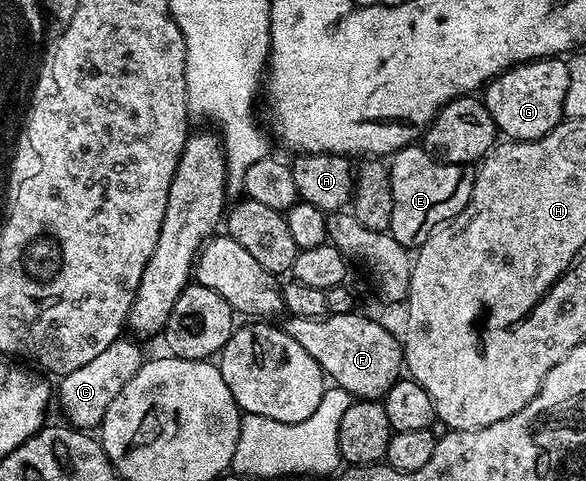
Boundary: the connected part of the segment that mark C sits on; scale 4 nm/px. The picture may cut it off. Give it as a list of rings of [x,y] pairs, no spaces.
[[[121,338],[110,342],[102,354],[98,354],[86,366],[78,366],[78,370],[70,370],[70,374],[59,377],[60,383],[60,408],[69,425],[81,430],[96,430],[104,422],[106,410],[110,410],[110,402],[122,394],[126,382],[138,374],[140,367],[144,365],[146,353],[136,344],[132,338]]]

